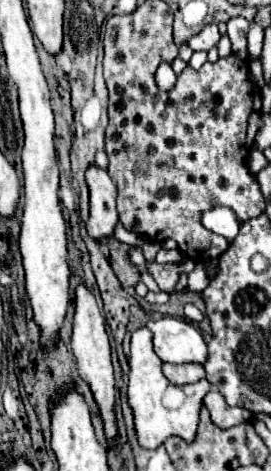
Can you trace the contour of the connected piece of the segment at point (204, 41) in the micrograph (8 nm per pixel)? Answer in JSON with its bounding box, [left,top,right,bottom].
[188,25,222,51]

